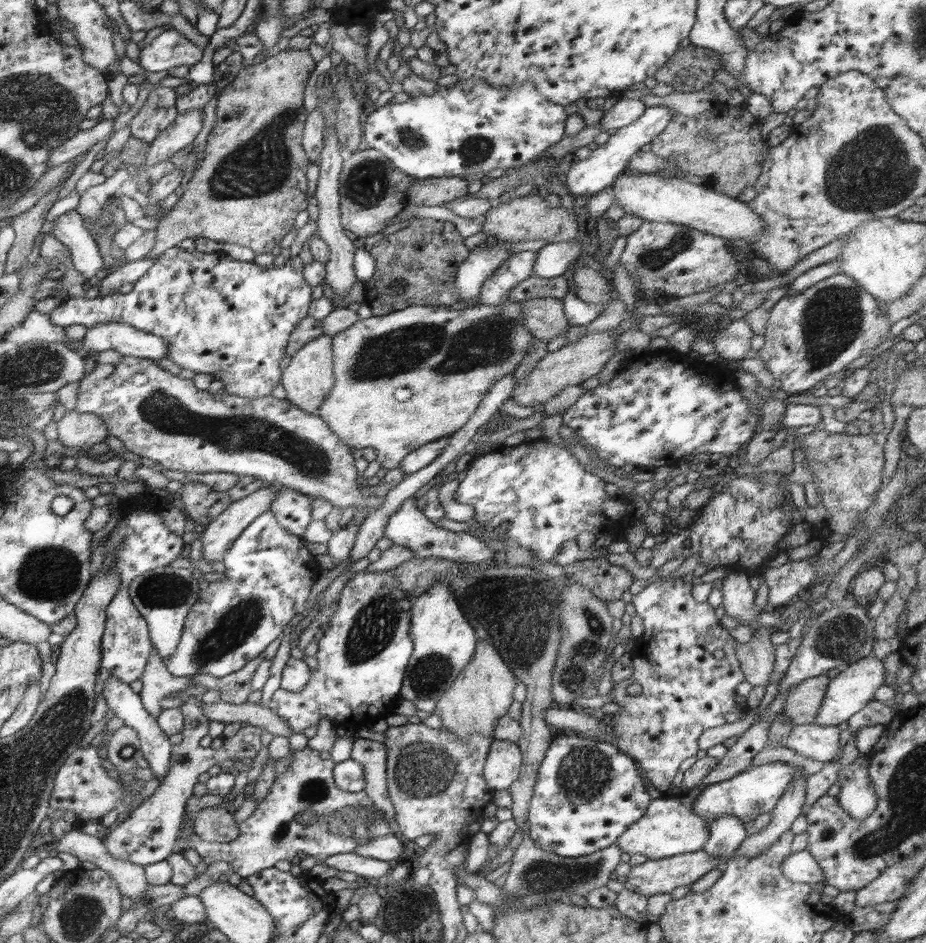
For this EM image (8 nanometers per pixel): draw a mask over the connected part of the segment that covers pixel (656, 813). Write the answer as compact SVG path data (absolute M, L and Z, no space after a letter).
M654 798L648 806L648 812L620 835L616 844L622 853L661 860L702 850L710 835L708 828L709 824L702 817L692 813L692 806L686 806L677 799Z

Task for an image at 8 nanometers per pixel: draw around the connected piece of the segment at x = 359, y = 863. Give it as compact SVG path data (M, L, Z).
M353 852L338 854L324 859L328 867L335 868L339 872L354 873L360 879L374 878L380 880L392 871L388 862L366 858Z

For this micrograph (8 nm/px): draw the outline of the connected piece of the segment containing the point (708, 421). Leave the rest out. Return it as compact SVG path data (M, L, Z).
M636 357L633 359L633 364L628 366L628 370L624 370L624 372L618 371L608 384L602 384L597 388L594 388L594 390L587 391L584 395L580 396L566 412L563 412L560 415L563 418L562 424L564 426L570 426L572 430L575 430L575 432L592 447L592 450L609 465L620 468L632 464L632 466L635 466L638 470L656 471L662 469L662 460L666 460L664 464L668 464L670 459L680 462L680 459L686 455L695 456L702 453L723 454L724 457L728 457L733 452L739 450L744 443L750 441L756 431L760 428L760 405L751 405L751 403L742 396L742 392L740 391L740 389L732 390L732 388L730 388L730 390L724 390L724 388L718 388L718 386L714 388L712 384L704 382L704 376L702 376L700 370L696 370L696 366L688 368L686 363L668 362L668 364L662 366L662 368L654 368L654 366L647 364L643 358Z

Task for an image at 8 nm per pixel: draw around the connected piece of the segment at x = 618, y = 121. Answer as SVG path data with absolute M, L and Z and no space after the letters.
M619 96L618 102L603 114L596 126L600 125L600 128L606 130L606 132L610 129L624 128L638 120L646 109L645 102L640 99L627 99Z

